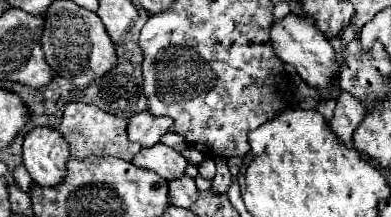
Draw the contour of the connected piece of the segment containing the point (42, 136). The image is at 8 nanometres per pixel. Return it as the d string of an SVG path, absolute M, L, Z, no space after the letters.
M35 127L23 139L23 165L41 187L63 181L69 161L67 141L51 127Z

